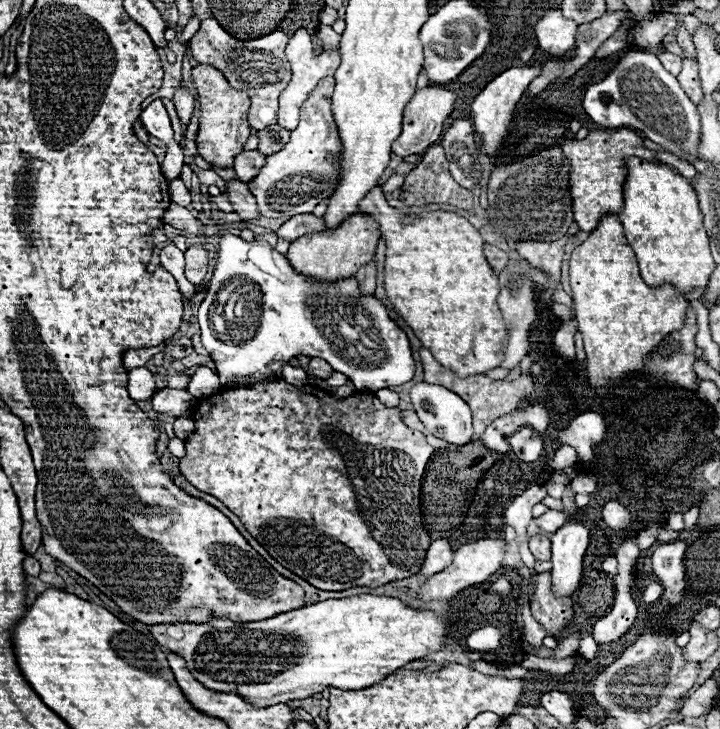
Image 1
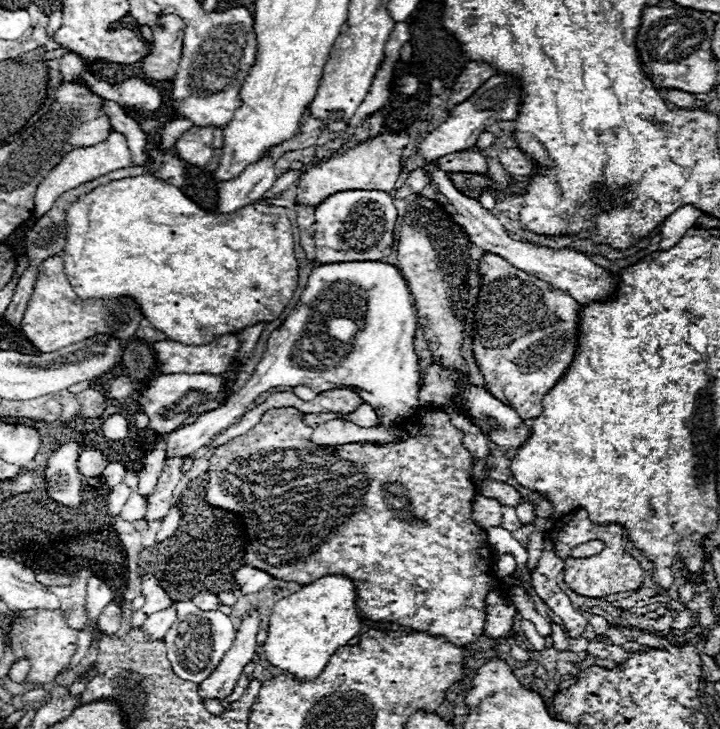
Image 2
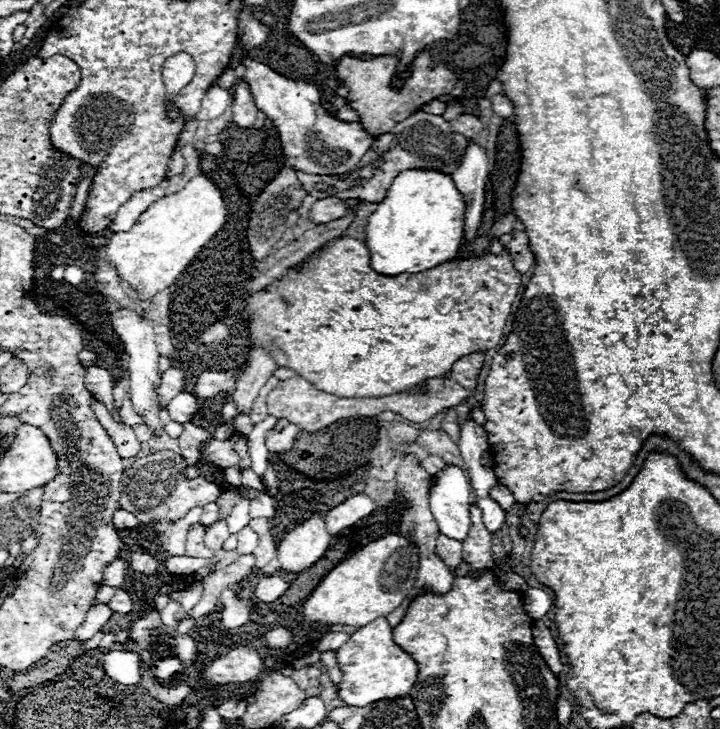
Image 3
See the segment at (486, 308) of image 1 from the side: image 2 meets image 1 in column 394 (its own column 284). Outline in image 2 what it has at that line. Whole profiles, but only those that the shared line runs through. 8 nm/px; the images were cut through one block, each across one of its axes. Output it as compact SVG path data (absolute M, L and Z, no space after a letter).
M144 174L144 176L134 176L134 178L122 178L122 180L114 180L110 184L104 184L96 190L92 190L90 194L82 196L68 212L66 212L66 224L68 224L68 244L62 252L64 256L64 272L70 278L70 284L74 288L74 292L80 298L112 298L112 296L132 296L136 298L136 302L142 306L144 316L160 330L164 332L168 338L188 344L188 346L198 346L198 344L210 344L212 340L216 340L218 336L224 334L236 334L242 328L254 326L258 322L272 322L276 320L288 306L288 302L294 296L294 290L298 288L298 270L300 270L300 262L296 258L296 250L294 250L294 236L292 236L292 222L286 216L284 208L278 206L262 206L262 204L248 204L244 208L240 208L238 212L232 214L214 214L214 212L206 212L202 210L196 202L192 202L188 196L182 194L180 188L152 176L152 174Z

